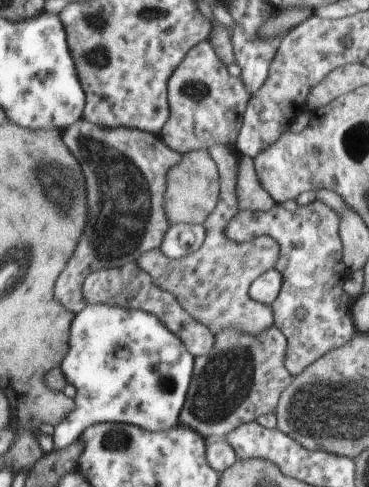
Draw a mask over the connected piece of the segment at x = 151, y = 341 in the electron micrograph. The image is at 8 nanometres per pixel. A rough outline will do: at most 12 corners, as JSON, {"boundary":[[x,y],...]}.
{"boundary":[[87,304],[55,449],[89,427],[179,424],[196,356],[155,315]]}

